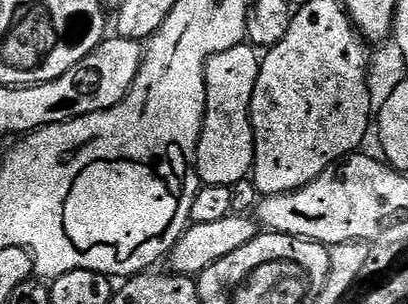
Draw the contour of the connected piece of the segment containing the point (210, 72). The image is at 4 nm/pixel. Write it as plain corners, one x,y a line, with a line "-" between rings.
248,43
232,46
212,55
207,61
204,70
207,108
196,150
196,174
201,184
231,187
251,174
254,143
249,109
260,72
260,61
259,52

